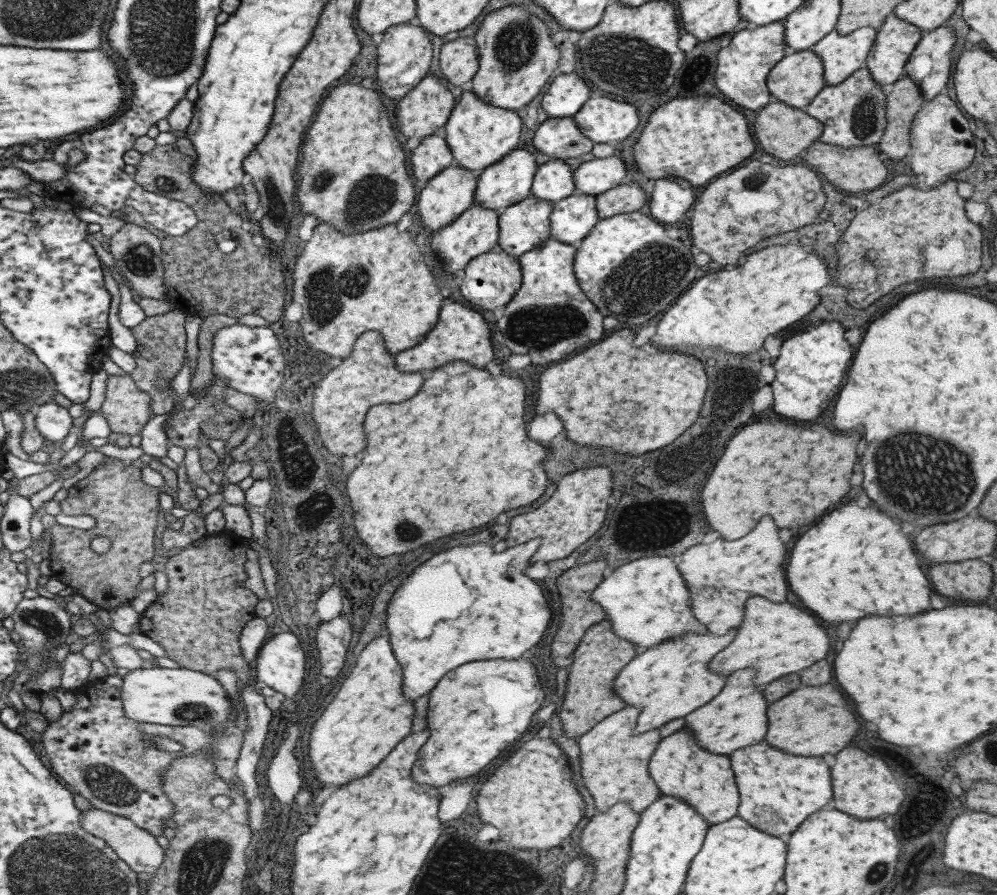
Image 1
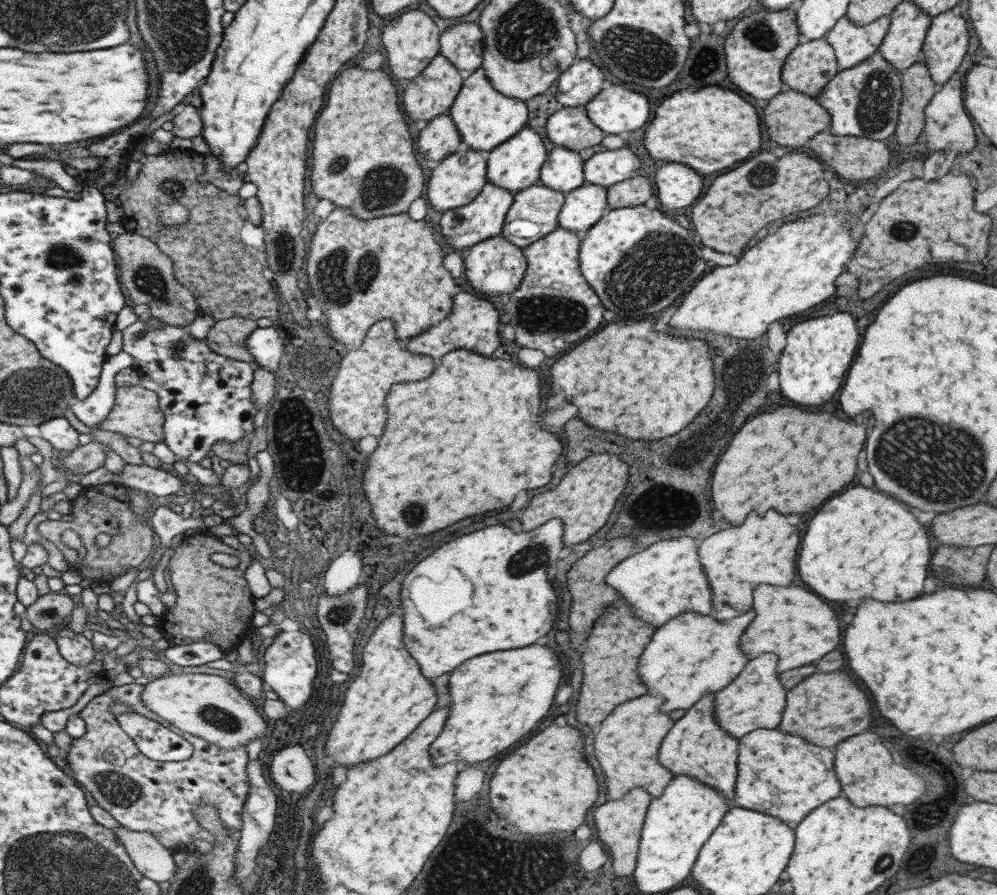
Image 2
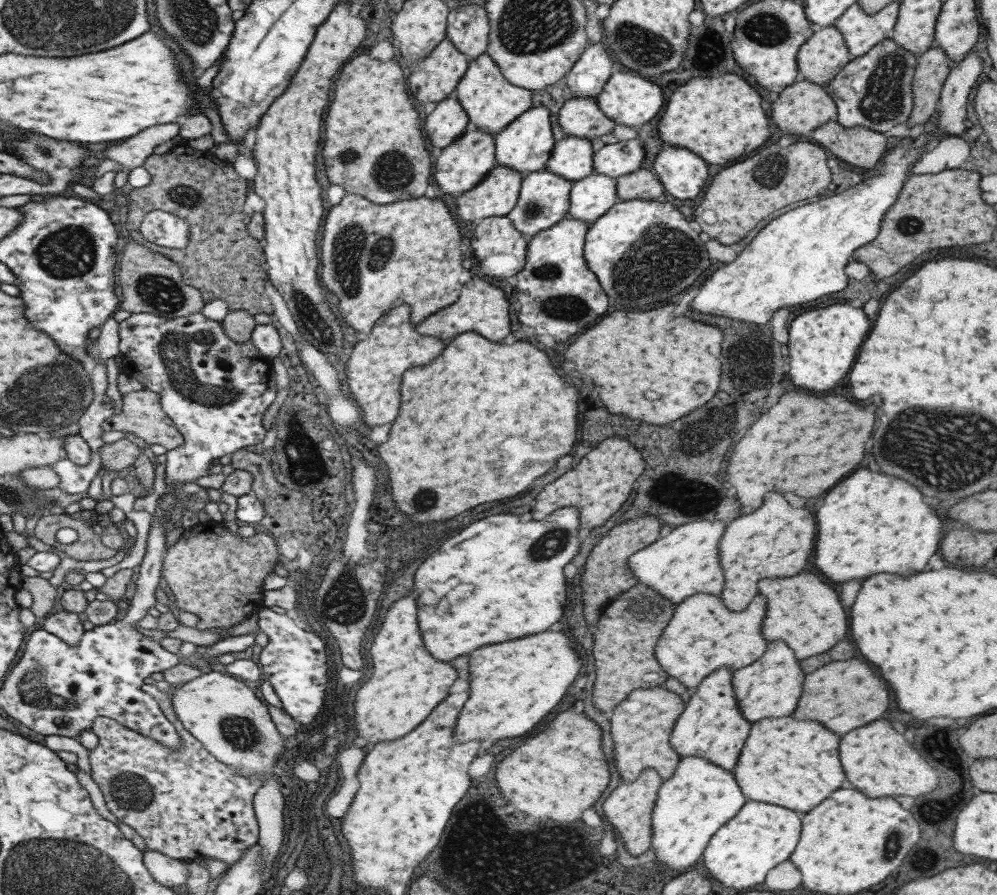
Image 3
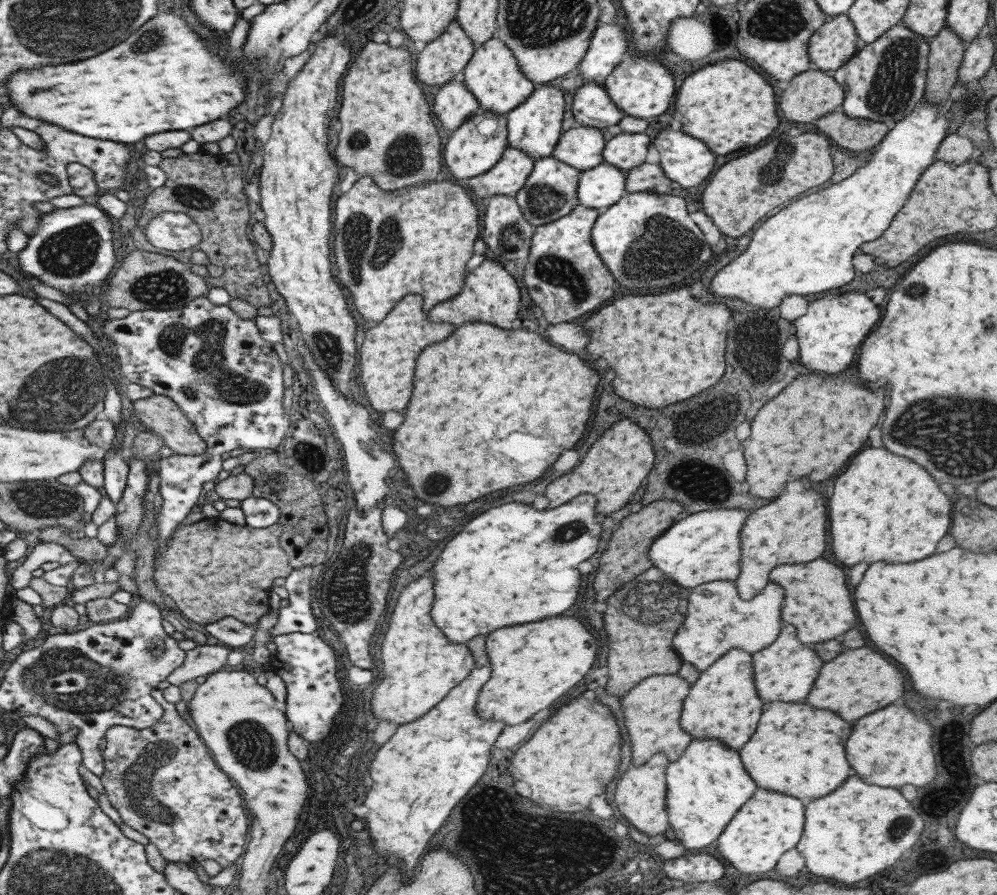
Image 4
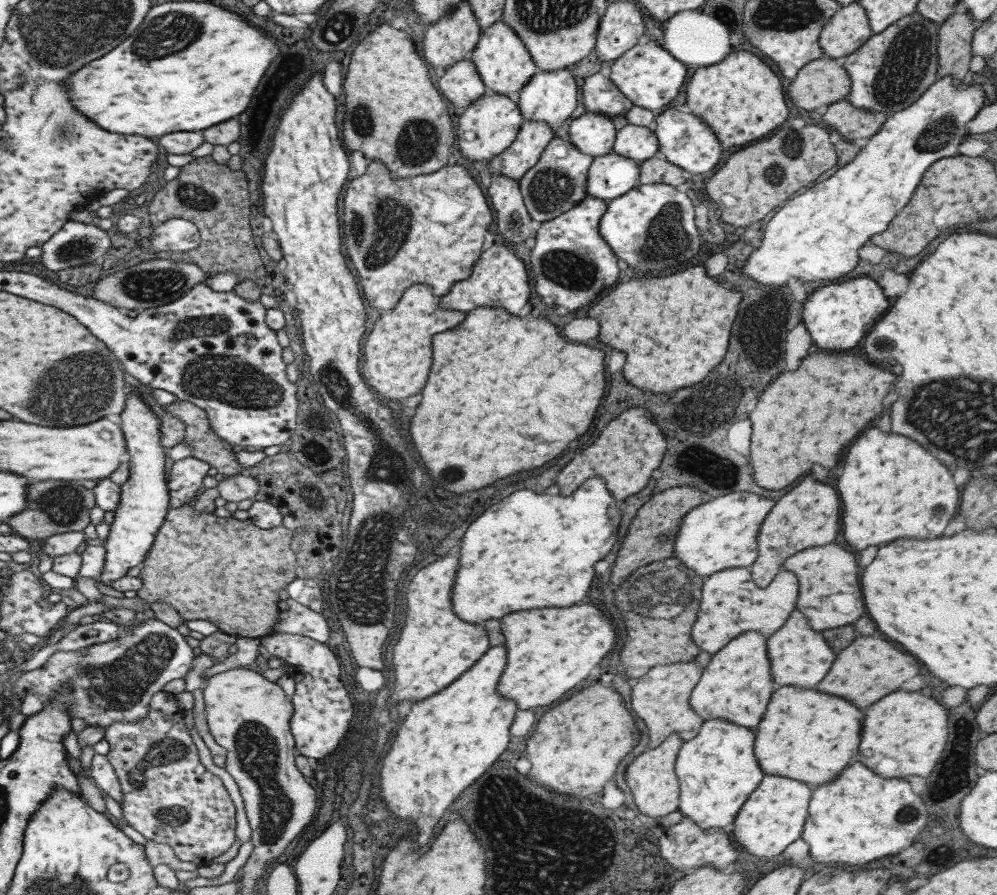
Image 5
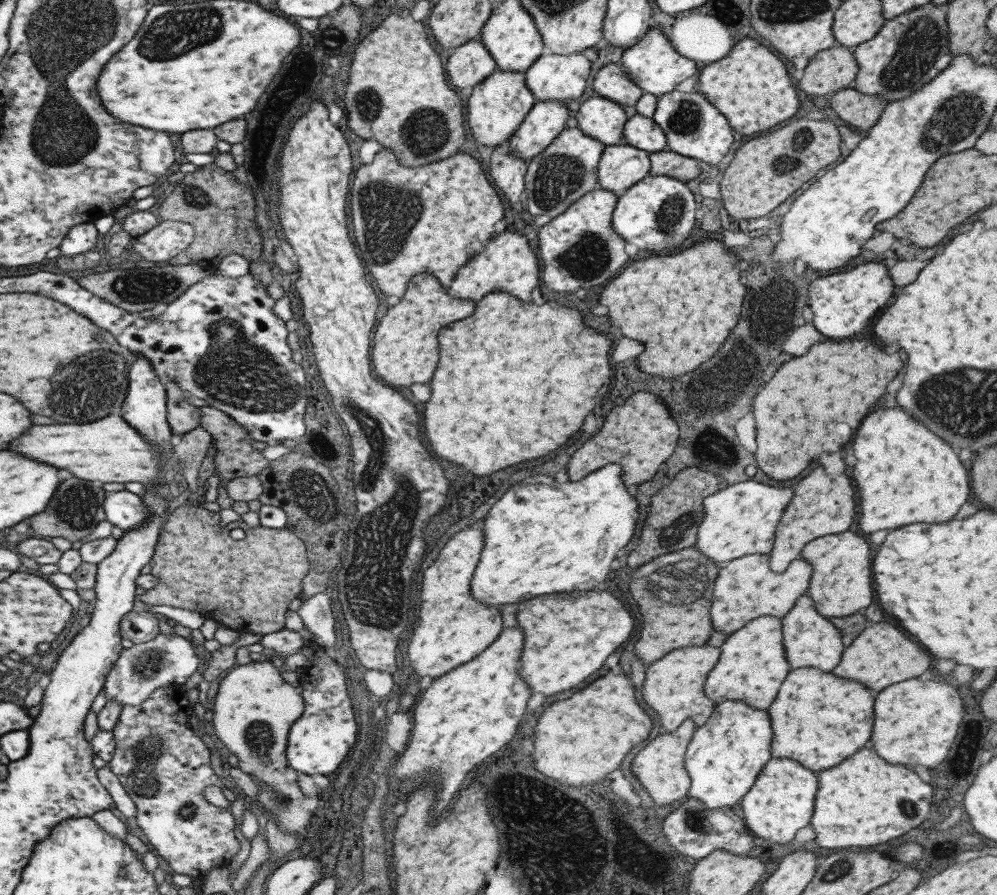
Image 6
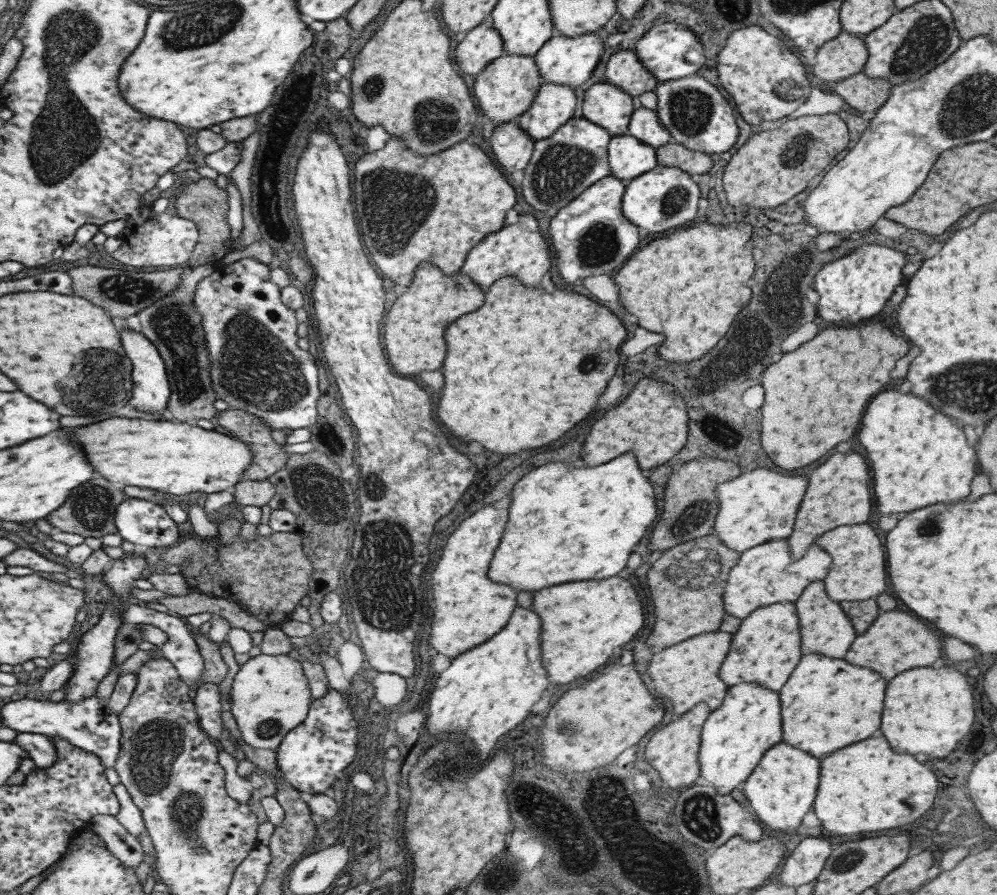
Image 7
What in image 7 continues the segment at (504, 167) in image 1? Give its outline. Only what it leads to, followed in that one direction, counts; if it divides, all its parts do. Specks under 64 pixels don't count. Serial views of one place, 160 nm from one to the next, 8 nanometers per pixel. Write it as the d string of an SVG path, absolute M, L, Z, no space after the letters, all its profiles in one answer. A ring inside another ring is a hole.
M555 33L541 48L532 55L537 72L542 82L547 84L562 84L575 88L591 78L591 72L603 54L601 39L594 33L580 34L569 38Z

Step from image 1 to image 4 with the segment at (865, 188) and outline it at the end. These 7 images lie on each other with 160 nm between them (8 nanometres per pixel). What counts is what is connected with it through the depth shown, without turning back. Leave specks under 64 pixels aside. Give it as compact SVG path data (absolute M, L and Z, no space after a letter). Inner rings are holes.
M840 109L824 114L813 126L832 143L852 152L872 150L886 135L890 125L863 118L849 118Z

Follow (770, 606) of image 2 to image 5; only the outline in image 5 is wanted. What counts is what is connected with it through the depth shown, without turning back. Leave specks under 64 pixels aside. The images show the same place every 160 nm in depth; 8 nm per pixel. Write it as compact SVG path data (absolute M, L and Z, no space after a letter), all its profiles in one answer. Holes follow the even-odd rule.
M825 544L800 550L786 558L782 568L795 575L799 588L794 608L807 619L811 630L820 632L827 630L829 626L845 626L855 622L865 612L855 574L855 560L843 548L837 548L835 544Z

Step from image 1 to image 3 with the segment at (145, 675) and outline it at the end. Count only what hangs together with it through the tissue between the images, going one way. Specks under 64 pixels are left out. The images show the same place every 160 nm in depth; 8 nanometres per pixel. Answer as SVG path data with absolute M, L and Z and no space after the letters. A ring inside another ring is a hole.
M214 669L208 673L201 673L197 678L184 682L179 686L171 686L167 691L173 715L179 721L183 729L197 739L208 753L211 753L221 764L233 768L233 772L237 772L244 777L255 777L262 784L262 780L272 774L272 768L275 760L281 756L283 752L283 741L265 704L255 696L249 684L237 679L220 669Z

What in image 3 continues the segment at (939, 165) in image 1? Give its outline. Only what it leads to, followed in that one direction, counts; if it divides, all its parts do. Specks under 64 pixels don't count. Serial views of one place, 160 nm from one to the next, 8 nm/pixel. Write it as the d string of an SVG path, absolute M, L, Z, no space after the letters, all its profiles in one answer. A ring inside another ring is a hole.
M973 50L950 68L938 96L939 132L958 137L965 132L965 102L980 72L981 61Z

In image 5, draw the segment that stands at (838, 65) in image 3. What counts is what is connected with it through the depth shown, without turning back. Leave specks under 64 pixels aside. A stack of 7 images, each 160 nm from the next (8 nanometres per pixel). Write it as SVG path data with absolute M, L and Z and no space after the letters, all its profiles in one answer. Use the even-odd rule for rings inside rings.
M856 1L842 5L823 25L818 36L824 56L841 61L842 57L858 49L870 36L865 10Z

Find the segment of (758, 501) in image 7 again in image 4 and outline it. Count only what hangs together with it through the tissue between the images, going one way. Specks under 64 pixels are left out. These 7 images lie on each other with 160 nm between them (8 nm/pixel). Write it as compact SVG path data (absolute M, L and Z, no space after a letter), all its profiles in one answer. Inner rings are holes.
M717 509L691 513L674 522L648 548L653 567L683 588L692 589L714 580L735 580L739 574L739 531L747 510Z

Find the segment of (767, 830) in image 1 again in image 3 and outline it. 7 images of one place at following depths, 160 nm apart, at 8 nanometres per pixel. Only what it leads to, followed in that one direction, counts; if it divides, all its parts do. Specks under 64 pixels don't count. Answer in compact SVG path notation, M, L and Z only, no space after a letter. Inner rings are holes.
M791 716L763 718L750 724L749 736L741 748L732 775L743 796L788 808L801 815L825 800L843 784L843 770L837 758L837 740L817 722L803 722Z

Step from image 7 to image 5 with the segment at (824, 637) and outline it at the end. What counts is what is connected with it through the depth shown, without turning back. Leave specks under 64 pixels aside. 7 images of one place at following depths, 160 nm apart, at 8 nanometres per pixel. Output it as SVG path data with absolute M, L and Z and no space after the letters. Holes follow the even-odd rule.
M795 608L789 613L787 622L766 638L766 653L769 674L778 687L795 684L799 688L813 688L827 674L835 658L821 633L811 630L807 619Z

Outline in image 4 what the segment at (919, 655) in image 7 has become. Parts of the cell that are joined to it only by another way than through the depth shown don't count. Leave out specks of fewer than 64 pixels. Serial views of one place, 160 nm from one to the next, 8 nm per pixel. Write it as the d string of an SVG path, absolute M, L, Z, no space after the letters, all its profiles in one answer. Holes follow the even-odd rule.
M855 648L855 650L845 650L841 656L821 666L804 700L813 708L831 710L837 716L841 716L845 722L853 722L899 698L903 692L903 684L905 684L905 676L895 664L891 664L887 658L883 658L881 654L869 648Z

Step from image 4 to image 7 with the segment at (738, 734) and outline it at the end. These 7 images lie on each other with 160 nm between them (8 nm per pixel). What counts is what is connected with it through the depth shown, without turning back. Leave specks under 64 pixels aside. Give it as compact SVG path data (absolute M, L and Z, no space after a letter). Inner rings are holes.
M776 602L756 608L749 616L742 618L718 668L718 677L727 688L740 682L752 682L778 692L800 658L800 636L794 603Z

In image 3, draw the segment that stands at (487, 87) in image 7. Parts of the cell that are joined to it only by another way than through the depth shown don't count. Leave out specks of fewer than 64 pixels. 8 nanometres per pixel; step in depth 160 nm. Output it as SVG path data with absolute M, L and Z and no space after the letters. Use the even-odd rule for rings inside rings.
M468 127L462 136L456 138L449 146L440 149L435 158L433 180L443 194L455 196L471 190L479 184L485 175L496 166L494 157L493 134L481 132L474 127Z

